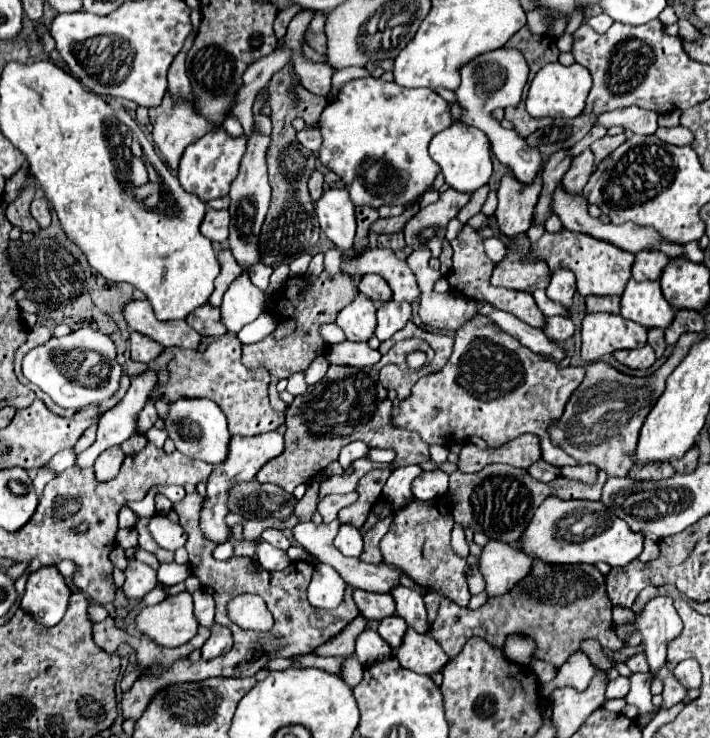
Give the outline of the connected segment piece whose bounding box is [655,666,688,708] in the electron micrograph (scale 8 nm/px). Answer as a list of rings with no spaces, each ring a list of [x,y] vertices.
[[[666,666],[656,672],[655,678],[663,682],[664,704],[662,704],[662,708],[670,708],[678,702],[688,702],[688,690],[674,678],[674,674]]]

